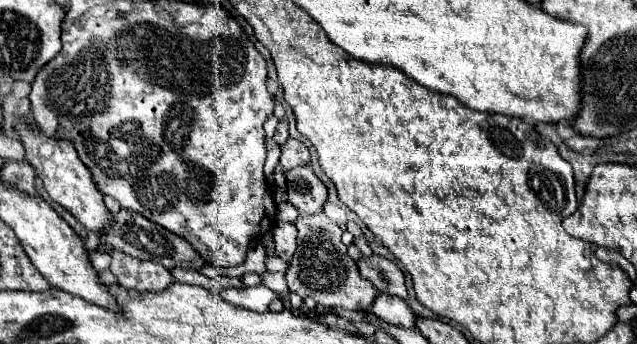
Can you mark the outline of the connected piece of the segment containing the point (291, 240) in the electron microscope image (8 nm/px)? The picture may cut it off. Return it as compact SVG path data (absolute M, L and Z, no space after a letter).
M277 221L273 227L273 239L275 239L275 247L277 247L277 255L285 261L291 261L295 249L297 249L297 241L295 241L295 225L293 223L285 223L285 221Z

